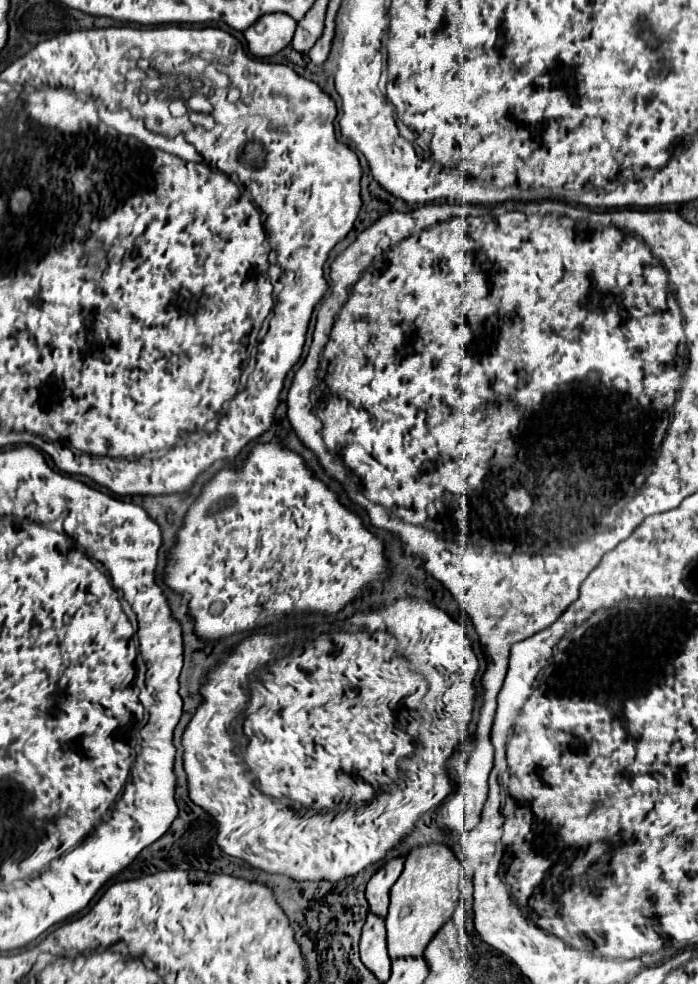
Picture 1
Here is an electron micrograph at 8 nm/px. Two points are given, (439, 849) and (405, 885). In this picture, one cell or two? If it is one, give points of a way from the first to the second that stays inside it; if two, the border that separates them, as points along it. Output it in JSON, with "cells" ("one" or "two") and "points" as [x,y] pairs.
{"cells":"one","points":[[408,881]]}

